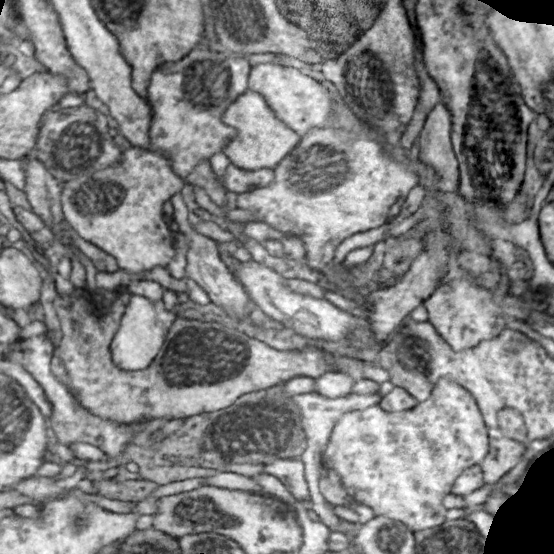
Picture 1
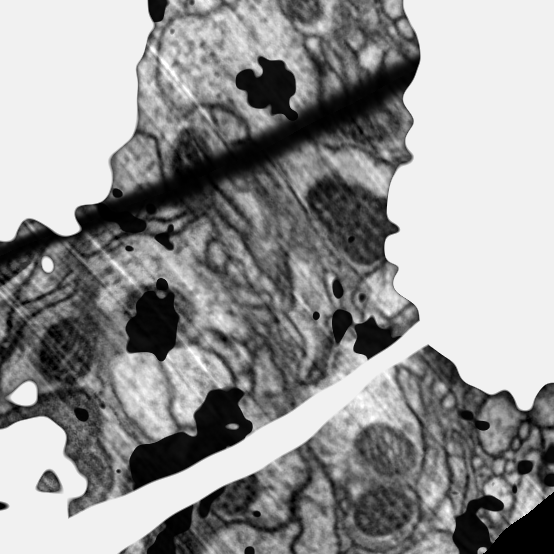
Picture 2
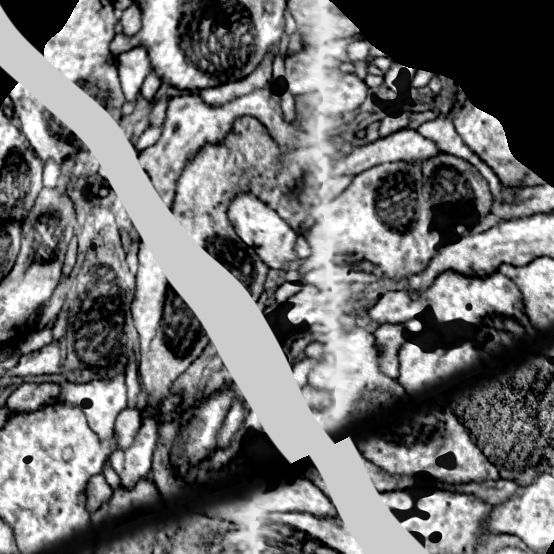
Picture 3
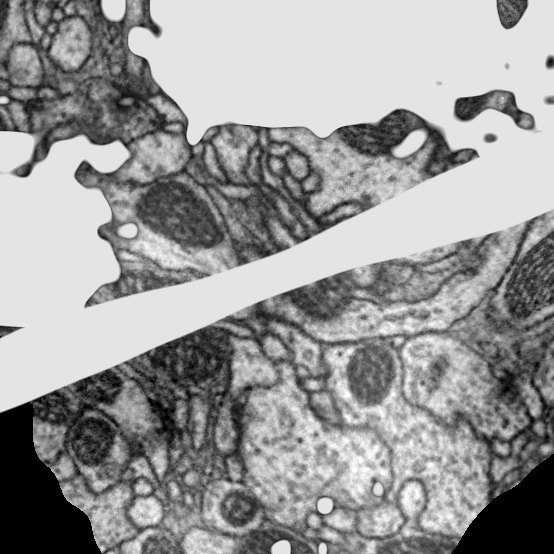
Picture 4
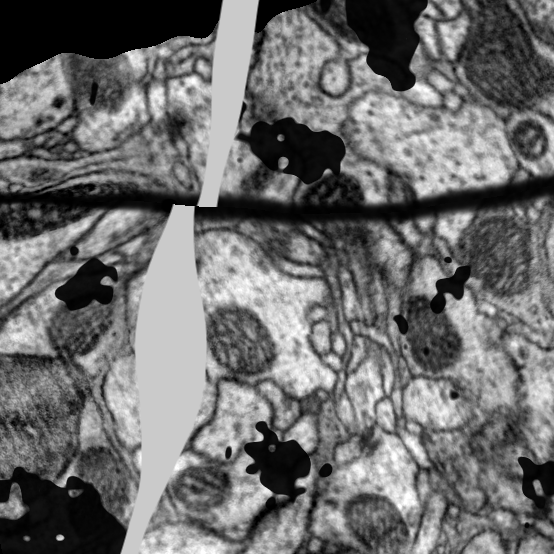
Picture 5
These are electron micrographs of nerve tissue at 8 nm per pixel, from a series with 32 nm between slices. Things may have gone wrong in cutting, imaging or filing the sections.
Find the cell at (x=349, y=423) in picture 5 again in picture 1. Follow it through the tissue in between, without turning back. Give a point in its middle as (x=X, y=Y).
(x=212, y=230)

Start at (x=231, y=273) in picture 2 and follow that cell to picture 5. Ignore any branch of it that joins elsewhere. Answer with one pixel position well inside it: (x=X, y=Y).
(x=320, y=339)

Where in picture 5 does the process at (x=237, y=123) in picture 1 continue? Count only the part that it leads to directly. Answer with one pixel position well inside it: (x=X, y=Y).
(x=241, y=421)

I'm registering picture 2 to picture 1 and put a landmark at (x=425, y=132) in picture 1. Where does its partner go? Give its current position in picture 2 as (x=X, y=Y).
(x=46, y=290)

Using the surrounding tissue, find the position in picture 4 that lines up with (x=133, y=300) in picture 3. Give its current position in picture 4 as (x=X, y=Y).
(x=156, y=265)

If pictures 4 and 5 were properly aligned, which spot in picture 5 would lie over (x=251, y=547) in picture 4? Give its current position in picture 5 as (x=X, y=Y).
(x=525, y=92)

